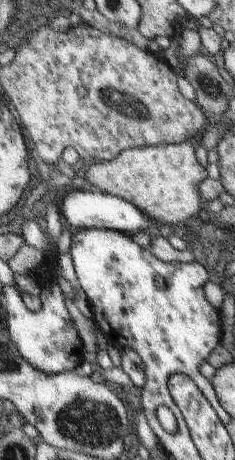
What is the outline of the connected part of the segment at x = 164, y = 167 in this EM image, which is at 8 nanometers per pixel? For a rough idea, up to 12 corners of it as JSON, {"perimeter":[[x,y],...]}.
{"perimeter":[[189,140],[86,169],[152,225],[200,213],[203,155]]}

